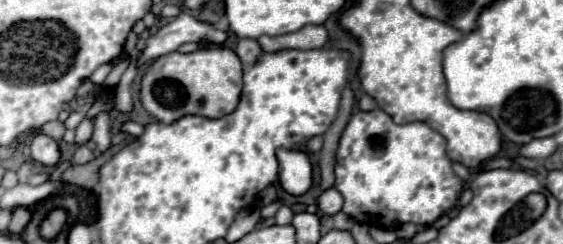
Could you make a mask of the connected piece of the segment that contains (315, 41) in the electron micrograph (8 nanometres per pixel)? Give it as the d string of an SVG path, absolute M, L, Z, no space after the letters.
M306 25L300 31L286 35L264 35L258 41L266 53L276 53L284 49L320 49L328 41L328 31L324 25Z

